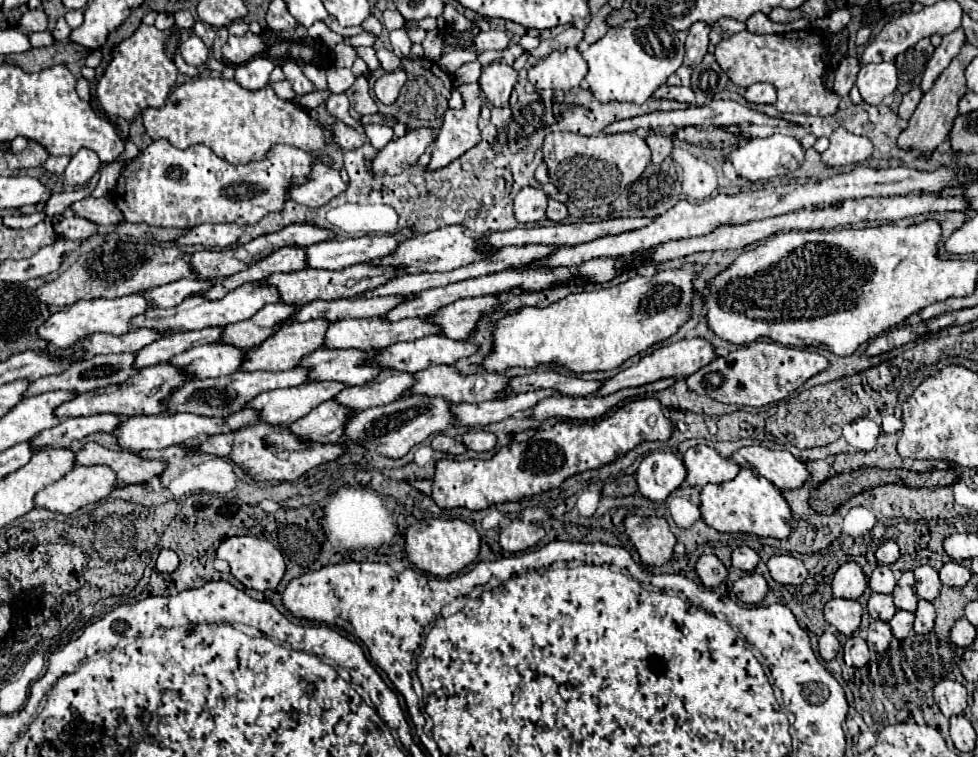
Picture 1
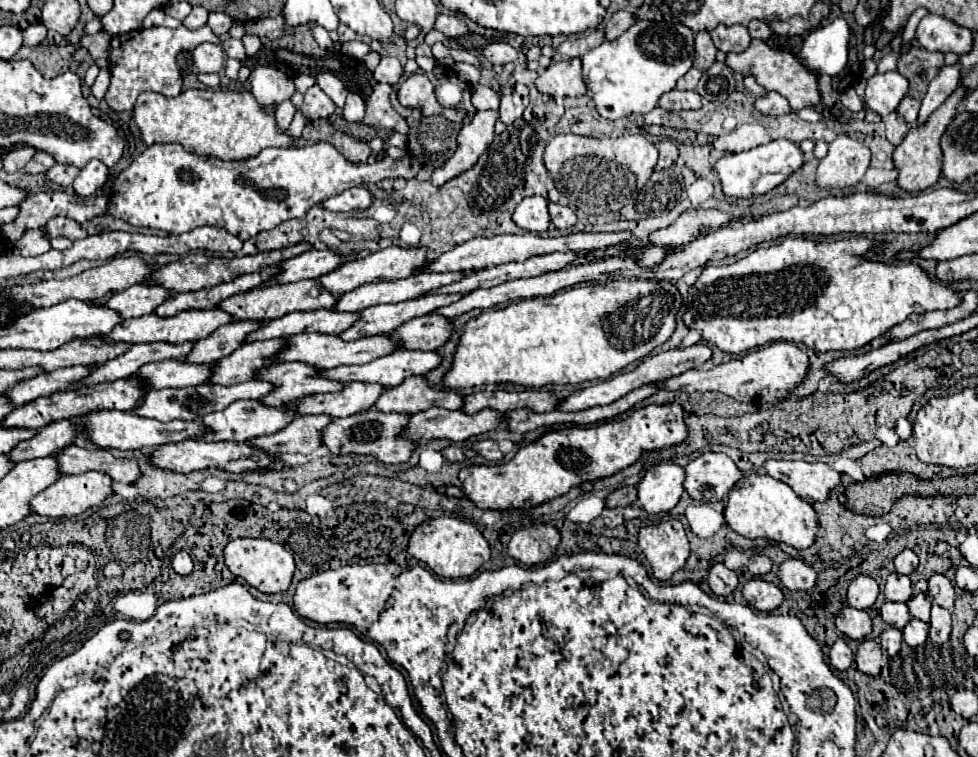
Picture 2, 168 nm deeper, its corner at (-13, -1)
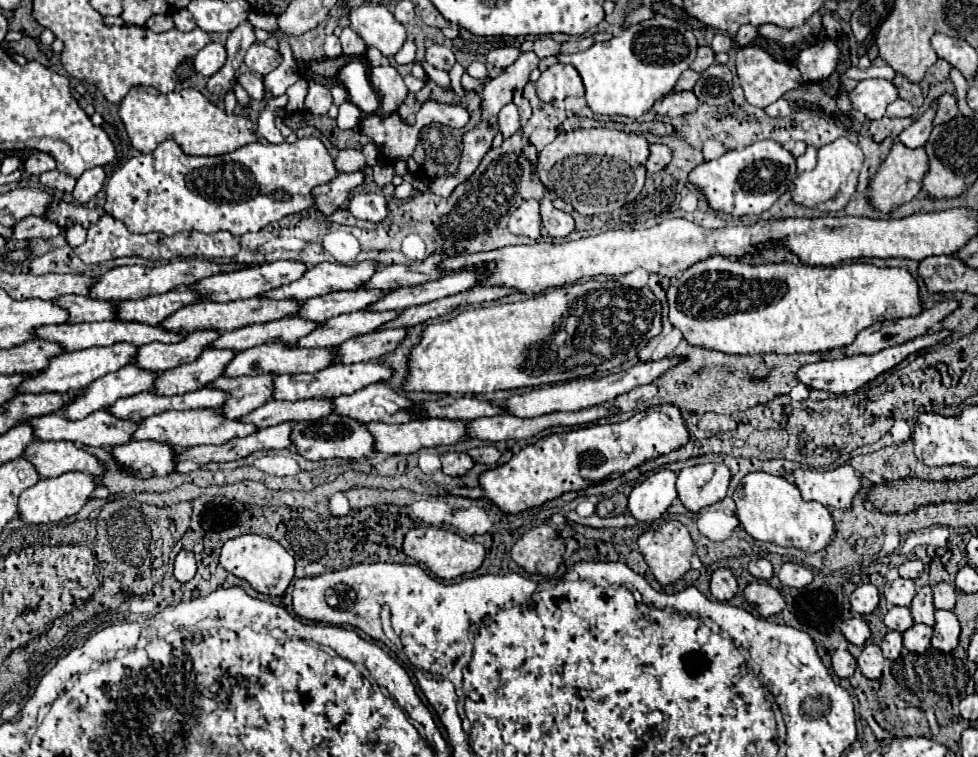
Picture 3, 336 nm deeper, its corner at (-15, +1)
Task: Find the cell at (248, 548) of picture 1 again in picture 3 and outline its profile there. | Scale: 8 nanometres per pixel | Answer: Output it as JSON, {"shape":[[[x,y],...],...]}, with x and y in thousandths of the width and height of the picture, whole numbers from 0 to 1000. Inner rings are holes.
{"shape":[[[245,707],[241,712],[231,715],[225,728],[225,746],[233,757],[254,768],[254,773],[260,781],[272,783],[278,789],[288,786],[301,762],[301,736],[280,712],[266,709],[266,707]]]}

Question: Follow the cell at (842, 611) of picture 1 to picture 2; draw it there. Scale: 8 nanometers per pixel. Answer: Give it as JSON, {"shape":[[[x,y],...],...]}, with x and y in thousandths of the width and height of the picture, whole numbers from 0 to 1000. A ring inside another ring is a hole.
{"shape":[[[863,802],[855,812],[855,828],[869,844],[873,847],[883,847],[885,839],[892,834],[892,818],[888,807],[883,804],[873,804],[873,802]]]}

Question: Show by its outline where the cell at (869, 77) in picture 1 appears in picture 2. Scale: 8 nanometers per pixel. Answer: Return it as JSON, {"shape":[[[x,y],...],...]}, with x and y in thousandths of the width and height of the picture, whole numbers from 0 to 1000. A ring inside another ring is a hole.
{"shape":[[[918,94],[896,96],[894,102],[890,102],[885,112],[883,136],[885,141],[904,155],[920,139],[926,120],[928,120],[928,107]]]}

